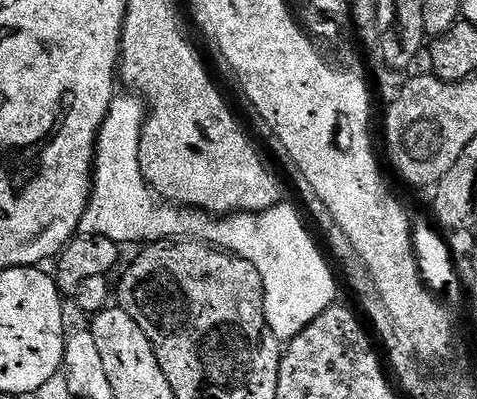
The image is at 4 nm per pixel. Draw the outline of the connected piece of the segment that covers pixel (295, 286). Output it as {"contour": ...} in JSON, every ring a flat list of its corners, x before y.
{"contour":[[122,95,115,96,94,147,90,202,78,224,79,234,104,235,119,247,126,247,133,241,204,241,208,245,225,249,236,257,243,257,252,263,252,267,256,267,256,271,260,271,260,279,264,283,266,328,271,338,279,337,282,343,288,343,300,335,300,331,304,331,312,319,319,317,339,300,338,285,330,270,331,262,327,254,322,254,317,243,310,238,310,233,302,222,303,214,297,208,294,210,287,203,279,203,259,213,218,216,200,209,167,203,151,192,140,171,138,135,137,128,130,129,129,99]]}

